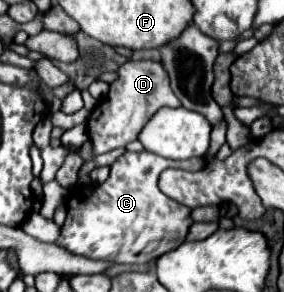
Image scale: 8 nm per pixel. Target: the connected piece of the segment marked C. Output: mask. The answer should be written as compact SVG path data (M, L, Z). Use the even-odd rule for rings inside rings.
M125 152L115 164L111 174L101 186L71 188L67 198L67 220L61 226L57 244L73 254L95 260L111 260L117 264L147 264L153 258L175 250L185 242L187 230L193 224L191 210L165 196L159 186L159 174L167 168L201 170L205 158L167 160L153 152Z

